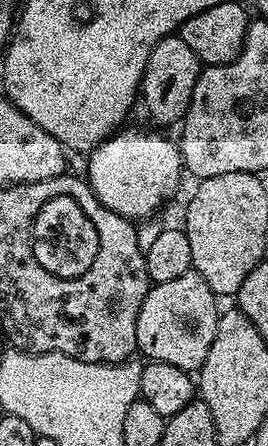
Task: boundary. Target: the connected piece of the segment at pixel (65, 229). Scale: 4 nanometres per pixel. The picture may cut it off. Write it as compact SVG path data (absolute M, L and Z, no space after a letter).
M66 196L52 198L50 202L46 202L46 206L42 206L42 210L38 210L32 223L32 249L34 258L38 258L38 262L47 272L71 280L73 276L81 276L86 274L86 270L90 270L90 266L98 254L98 230L94 230L94 222L90 222L90 218L86 218L82 206L78 206L78 202L74 202L74 198Z

